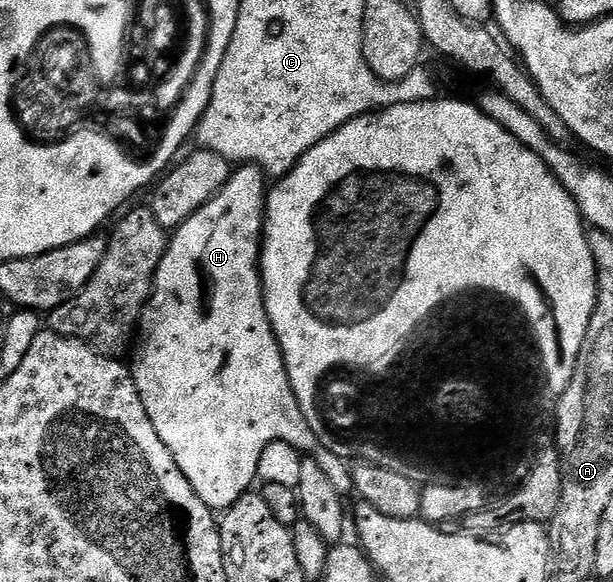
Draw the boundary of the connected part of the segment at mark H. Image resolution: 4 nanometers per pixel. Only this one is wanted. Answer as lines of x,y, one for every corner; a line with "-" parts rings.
241,165
232,172
231,178
221,187
221,191
205,207
201,207
185,223
181,223
174,230
173,236
167,242
167,250
161,259
161,263
155,272
155,279
151,291
151,297
143,307
143,316
137,326
138,336
144,337
143,346
135,357
133,372
135,386
141,395
141,403
145,403
145,411
157,431
161,435
161,443
169,447
177,467
181,467
181,475
189,479
189,487
197,491
201,503
205,503
213,511
226,511
237,503
256,484
259,476
259,464
265,447
269,447
271,441
284,441
293,445
294,449
304,455
311,455
311,459
317,463
321,471
329,478
335,490
342,497
354,492
352,487
352,475
348,462
321,445
297,403
297,395
289,383
287,368
283,362
283,352
275,338
273,327
269,323
267,308
263,302
263,275
259,272
259,254
263,239
263,214
267,212
267,195
269,192
268,182
262,169
255,165

